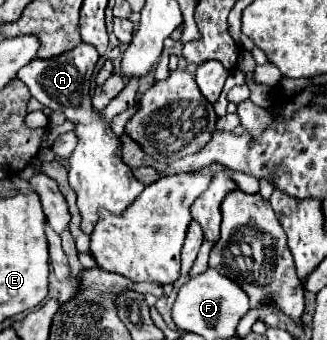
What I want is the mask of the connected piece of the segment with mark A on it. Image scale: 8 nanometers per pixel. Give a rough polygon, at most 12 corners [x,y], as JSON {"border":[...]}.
{"border":[[97,49],[33,59],[17,75],[77,123],[69,157],[81,229],[145,189],[91,107]]}

